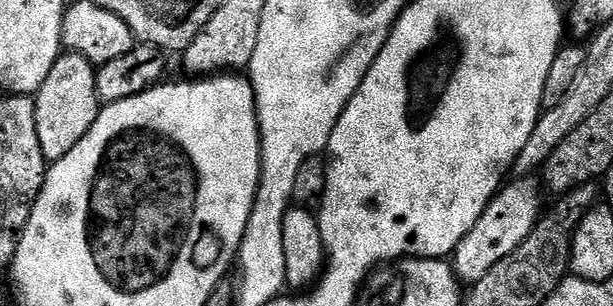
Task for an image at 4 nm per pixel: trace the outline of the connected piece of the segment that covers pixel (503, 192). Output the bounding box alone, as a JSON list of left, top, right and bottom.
[452,175,544,283]

